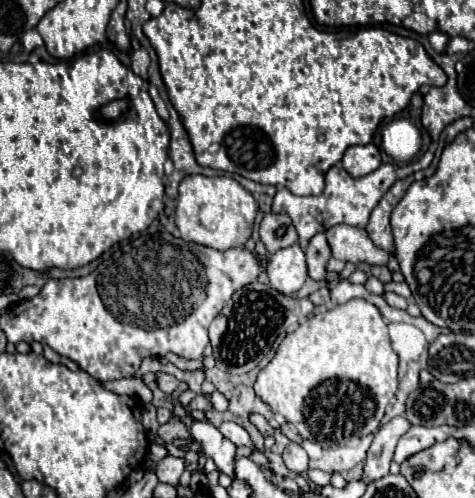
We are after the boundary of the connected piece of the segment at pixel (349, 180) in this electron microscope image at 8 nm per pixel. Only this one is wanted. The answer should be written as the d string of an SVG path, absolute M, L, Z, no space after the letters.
M342 164L332 166L326 172L326 188L320 196L294 196L288 188L278 188L274 202L272 202L272 212L286 212L300 236L300 246L306 250L308 242L312 240L312 236L316 236L318 232L324 232L336 224L348 224L348 226L358 226L364 228L368 224L370 212L372 208L380 202L380 196L384 196L384 192L388 192L388 188L396 182L396 168L392 170L390 164L382 164L378 170L362 176L362 178L352 178Z

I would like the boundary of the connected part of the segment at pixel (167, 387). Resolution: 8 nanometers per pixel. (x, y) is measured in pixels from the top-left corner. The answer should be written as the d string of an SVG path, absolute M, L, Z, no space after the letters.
M160 372L160 374L156 374L156 382L158 382L158 386L164 390L164 392L174 392L176 390L176 386L178 386L178 380L176 380L176 376L172 376L172 374L166 374L166 372Z

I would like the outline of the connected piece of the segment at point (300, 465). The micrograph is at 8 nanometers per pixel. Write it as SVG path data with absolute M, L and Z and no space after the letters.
M290 442L284 448L282 458L284 458L284 464L288 466L288 470L292 470L296 474L304 474L308 470L308 454L306 454L306 450L300 444Z

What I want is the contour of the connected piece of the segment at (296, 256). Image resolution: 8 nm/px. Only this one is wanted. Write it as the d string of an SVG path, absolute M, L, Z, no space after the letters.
M298 244L282 248L272 256L272 262L268 262L266 272L270 278L270 286L274 290L282 294L298 292L304 280L308 278L304 250Z

